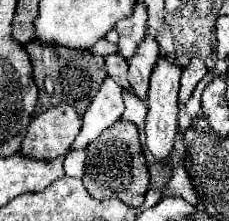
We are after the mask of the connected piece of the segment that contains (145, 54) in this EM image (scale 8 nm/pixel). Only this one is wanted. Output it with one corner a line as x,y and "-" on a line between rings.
146,35
144,41
138,45
134,57
128,59
128,65
130,65
130,71
128,71
128,81
132,85
132,91
140,97
140,99
146,99
146,93
148,93
148,79
150,79
150,73
152,73
152,67
156,63
160,55
160,49
158,49
158,43
154,37

